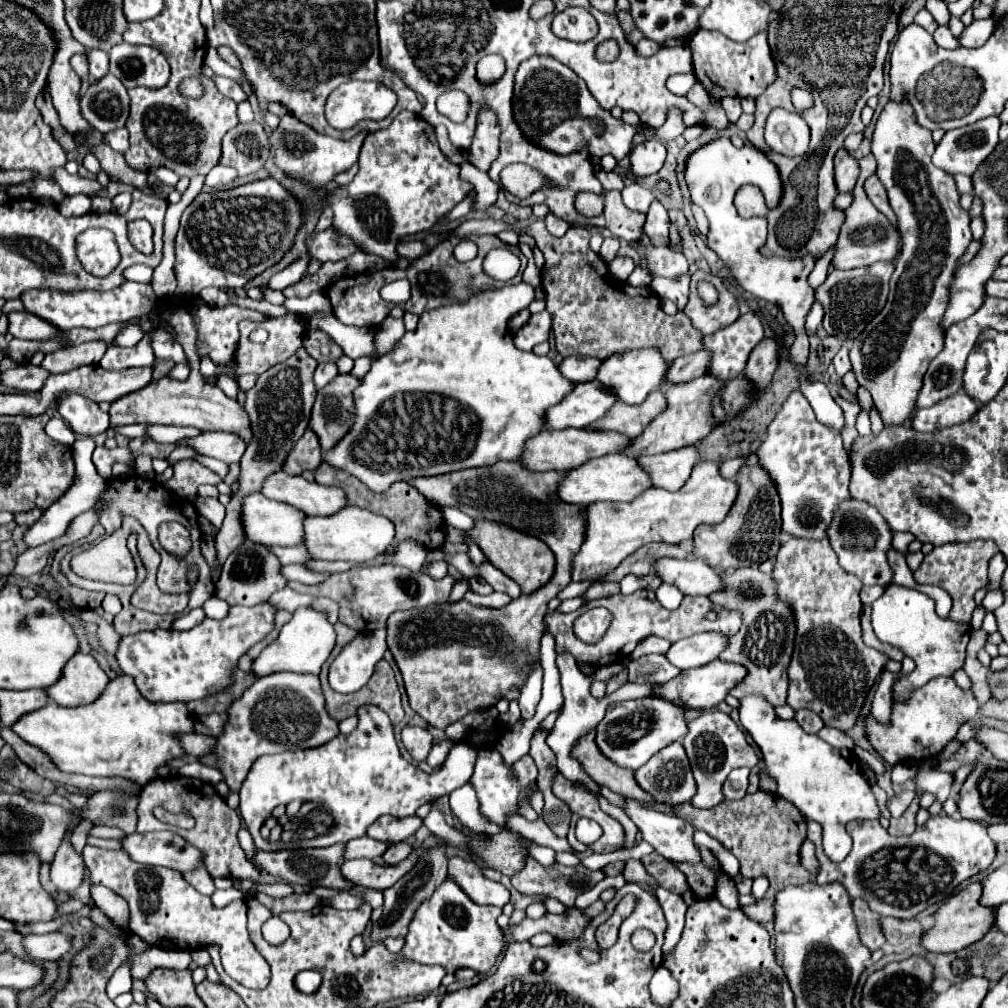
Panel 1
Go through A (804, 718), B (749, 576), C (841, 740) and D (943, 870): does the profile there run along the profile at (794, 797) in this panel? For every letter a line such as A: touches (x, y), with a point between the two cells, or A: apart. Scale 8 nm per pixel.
A: touches (803, 729)
B: touches (759, 695)
C: touches (831, 744)
D: touches (847, 833)

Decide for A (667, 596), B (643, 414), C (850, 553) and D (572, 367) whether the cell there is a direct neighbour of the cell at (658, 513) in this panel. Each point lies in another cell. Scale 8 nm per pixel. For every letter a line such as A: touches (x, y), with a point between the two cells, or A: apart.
A: apart
B: apart
C: apart
D: apart

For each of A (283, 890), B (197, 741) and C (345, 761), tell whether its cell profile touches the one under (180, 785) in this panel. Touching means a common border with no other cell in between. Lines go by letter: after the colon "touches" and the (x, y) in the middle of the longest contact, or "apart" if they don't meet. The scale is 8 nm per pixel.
A: touches (265, 883)
B: apart
C: touches (239, 817)

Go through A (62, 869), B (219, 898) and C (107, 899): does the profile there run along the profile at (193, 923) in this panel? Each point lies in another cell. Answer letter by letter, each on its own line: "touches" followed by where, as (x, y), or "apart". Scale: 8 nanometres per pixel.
A: touches (84, 865)
B: touches (223, 906)
C: touches (118, 896)

